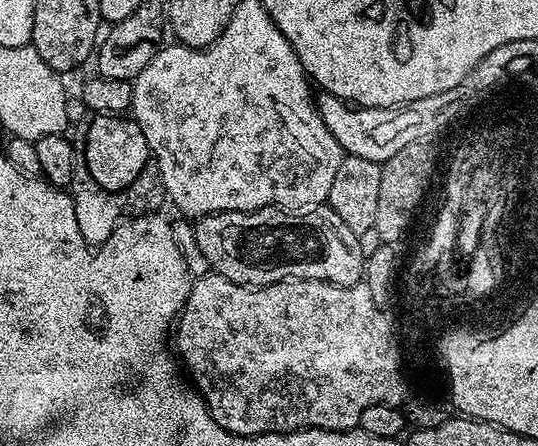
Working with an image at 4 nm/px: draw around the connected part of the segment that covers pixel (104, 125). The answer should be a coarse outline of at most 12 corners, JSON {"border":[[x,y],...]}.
{"border":[[129,115],[100,116],[86,131],[84,172],[120,192],[152,160]]}

